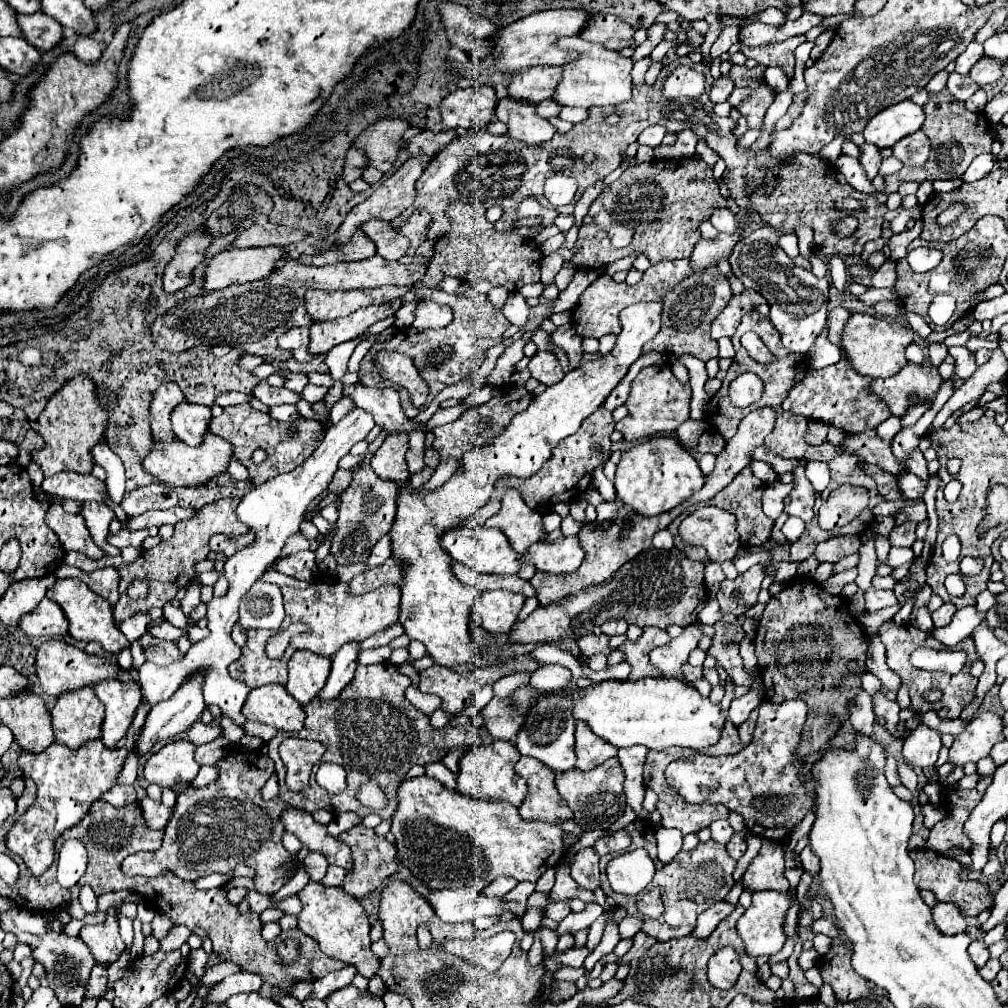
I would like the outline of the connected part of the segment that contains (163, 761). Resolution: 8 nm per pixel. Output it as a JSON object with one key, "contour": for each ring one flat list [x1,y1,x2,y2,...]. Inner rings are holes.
{"contour":[[188,739,172,741,152,753,144,765,144,777,160,787,174,787,176,783,190,783,198,775,200,765,194,759,194,745]]}

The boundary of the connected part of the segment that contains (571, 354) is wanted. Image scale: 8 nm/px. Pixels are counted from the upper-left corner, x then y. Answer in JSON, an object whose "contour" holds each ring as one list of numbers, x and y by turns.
{"contour":[[562,325,562,327,558,327,558,329,550,335,550,339,552,339,558,347,562,347,562,349,566,351,566,355,568,355,570,361,567,370,576,369,576,367,580,365,580,361,582,361,582,347,580,347,582,339,580,339,580,335,576,335,574,327,572,327,572,325]]}

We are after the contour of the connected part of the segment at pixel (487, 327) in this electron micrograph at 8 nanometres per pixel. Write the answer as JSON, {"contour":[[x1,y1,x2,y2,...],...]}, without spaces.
{"contour":[[418,285,418,293,426,299,434,299,438,303,450,305,454,311,454,321,444,327,444,329,428,329,428,331,418,331,414,327,398,331,392,339,378,343,376,347,370,347,370,353,362,359,360,363,360,383,368,385,368,365,374,359,376,351,380,349,390,349,404,353,412,357,414,367,422,375,422,379,428,383,430,393,428,393,428,405,430,401,446,387,456,381,462,381,470,377,484,361,486,351,494,345,500,345,504,341,504,331,510,327,510,321,502,315,502,311,496,311,490,301,478,301,478,299,468,299,468,297,458,297,458,295,448,295,444,291,432,291,426,289,424,285]]}

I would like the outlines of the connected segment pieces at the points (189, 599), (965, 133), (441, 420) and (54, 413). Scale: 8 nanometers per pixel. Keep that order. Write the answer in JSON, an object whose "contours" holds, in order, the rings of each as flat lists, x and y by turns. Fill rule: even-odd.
{"contours":[[[190,587,190,591,186,593,186,597,180,601,180,609,184,611,186,619,188,619,188,625,194,625,192,617,190,617,190,611,200,603,200,587]],[[942,89,940,93,930,93,930,99,928,99,926,105,922,105,922,109,924,109,924,115,926,115,922,131,932,141,930,159,924,163,922,169,910,169,908,171,908,179,904,177,904,171,884,177,884,181,886,181,884,193,888,193,888,195,898,191,900,183,904,183,904,181,936,181,936,179,962,177,964,171,968,169,968,165,978,155,992,153,994,137,992,137,992,125,986,119,986,115,968,111,962,101,958,101,956,97,952,97,948,93,948,89]],[[456,405,456,407,446,407,446,409,438,409,434,415,432,415,432,419,426,423,426,431,432,431,434,427,438,427,438,425,444,425,444,423,452,423,452,421,456,421,464,411,468,411,468,409,472,409,474,405]],[[76,375,58,391,58,395,56,393,52,395,46,409,38,417,34,429,44,437,46,447,36,451,32,455,32,461,40,465,44,477,62,471,92,473,92,467,96,465,92,457,92,447,104,439,106,425,108,425,108,413,102,401,98,399,94,381,88,379,86,375]]]}

